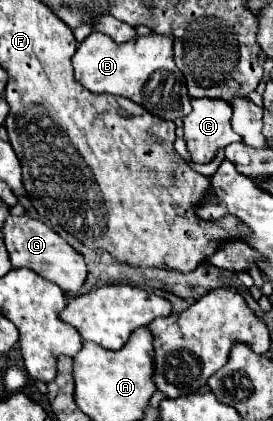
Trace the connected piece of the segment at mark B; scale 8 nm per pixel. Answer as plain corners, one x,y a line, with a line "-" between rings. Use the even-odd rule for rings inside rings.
91,32
73,56
75,80
93,94
117,94
143,106
163,120
179,120
191,112
183,74
173,62
171,36
149,34
117,44
103,32

